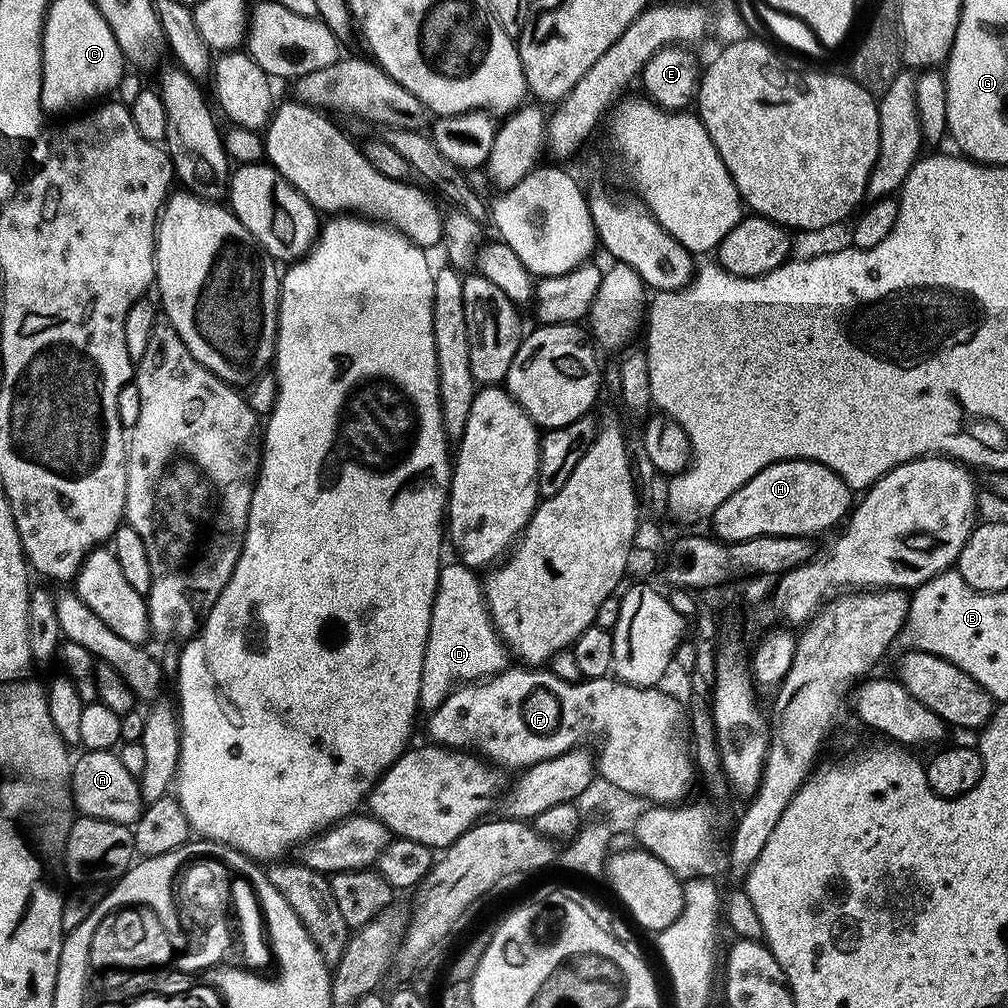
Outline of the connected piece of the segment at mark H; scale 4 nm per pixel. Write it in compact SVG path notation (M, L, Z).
M808 459L780 460L764 467L715 508L710 517L713 535L724 543L764 536L817 537L849 515L854 494L844 479L824 463Z

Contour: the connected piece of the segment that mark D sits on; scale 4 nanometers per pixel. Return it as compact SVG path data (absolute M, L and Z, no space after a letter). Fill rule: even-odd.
M459 562L445 563L440 570L435 604L431 608L430 630L422 660L422 677L419 683L419 702L423 711L431 712L442 704L456 685L476 682L505 671L510 664L507 649L492 624L484 602L483 585L477 573Z

